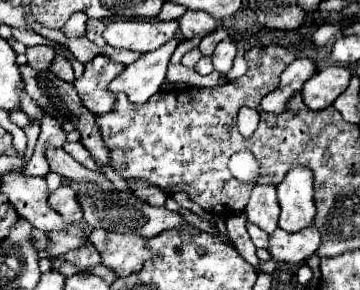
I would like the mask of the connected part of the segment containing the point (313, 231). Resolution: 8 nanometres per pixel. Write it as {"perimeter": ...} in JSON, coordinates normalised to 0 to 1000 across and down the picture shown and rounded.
{"perimeter":[[[878,766],[839,786],[822,807],[789,800],[783,786],[767,786],[750,814],[750,855],[761,897],[794,903],[794,910],[833,910],[856,883],[867,883],[889,848],[889,807],[878,786]]]}

